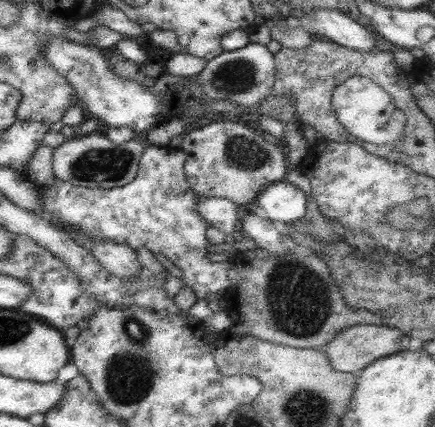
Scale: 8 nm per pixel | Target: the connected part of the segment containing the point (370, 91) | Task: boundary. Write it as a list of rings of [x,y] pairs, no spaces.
[[[348,78],[336,86],[330,96],[332,110],[336,112],[336,120],[344,126],[346,132],[356,136],[360,142],[370,142],[376,146],[396,144],[404,138],[404,114],[396,110],[396,104],[390,96],[374,86],[368,78]]]

